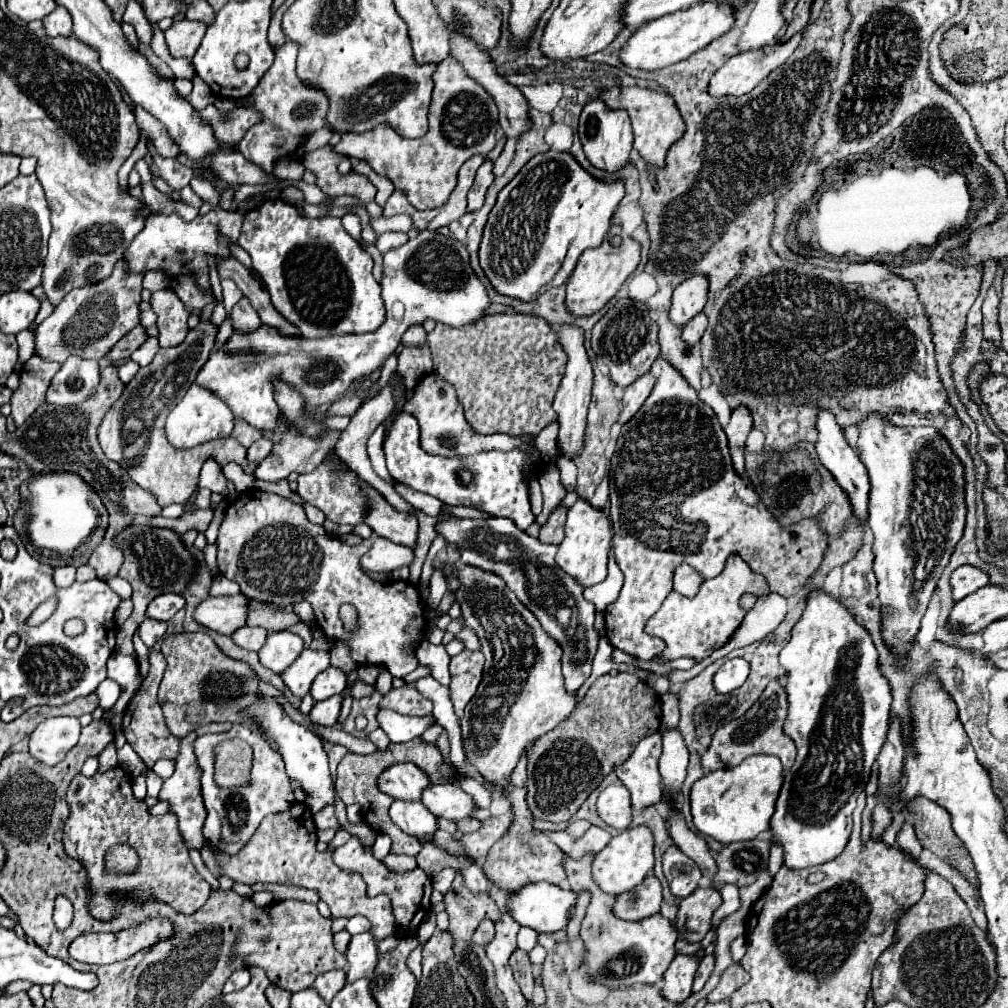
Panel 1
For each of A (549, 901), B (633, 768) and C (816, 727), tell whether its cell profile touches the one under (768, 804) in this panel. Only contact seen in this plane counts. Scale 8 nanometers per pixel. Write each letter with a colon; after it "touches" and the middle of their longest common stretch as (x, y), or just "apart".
A: apart
B: apart
C: touches (775, 803)

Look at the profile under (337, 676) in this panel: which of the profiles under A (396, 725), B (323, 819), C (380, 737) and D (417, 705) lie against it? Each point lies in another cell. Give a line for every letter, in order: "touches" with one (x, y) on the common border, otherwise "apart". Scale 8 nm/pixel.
A: apart
B: apart
C: apart
D: apart

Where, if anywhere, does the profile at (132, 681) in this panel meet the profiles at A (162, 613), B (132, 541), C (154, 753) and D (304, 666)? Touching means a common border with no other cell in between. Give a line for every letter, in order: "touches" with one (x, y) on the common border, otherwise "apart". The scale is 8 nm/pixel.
A: apart
B: touches (123, 653)
C: touches (132, 697)
D: apart

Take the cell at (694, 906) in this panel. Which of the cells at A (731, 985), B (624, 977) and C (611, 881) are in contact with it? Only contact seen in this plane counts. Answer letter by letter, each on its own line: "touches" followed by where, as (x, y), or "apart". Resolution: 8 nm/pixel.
A: apart
B: touches (676, 927)
C: apart

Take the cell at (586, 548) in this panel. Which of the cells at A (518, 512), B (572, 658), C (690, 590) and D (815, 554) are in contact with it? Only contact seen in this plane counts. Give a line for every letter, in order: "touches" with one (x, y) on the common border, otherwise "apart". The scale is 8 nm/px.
A: apart
B: touches (564, 570)
C: apart
D: touches (611, 528)

